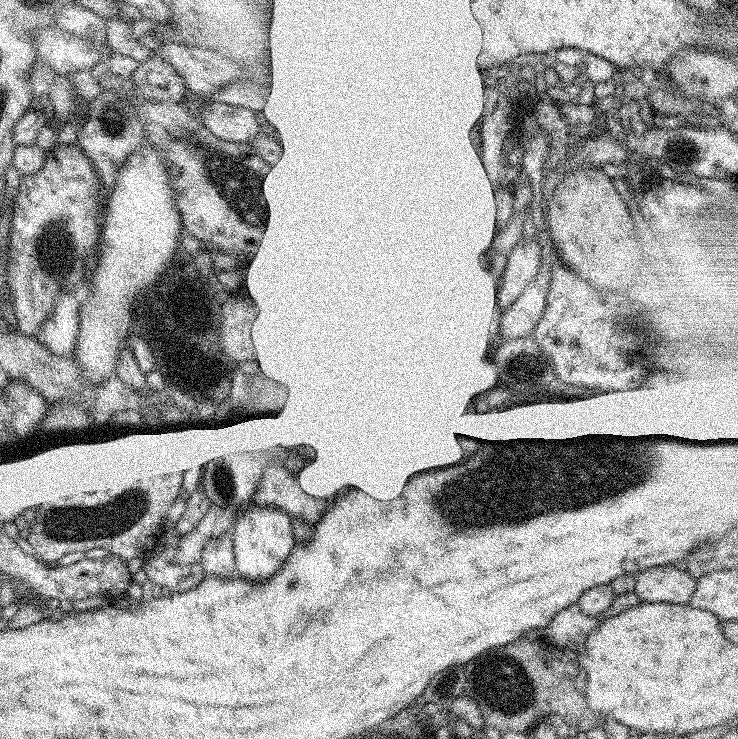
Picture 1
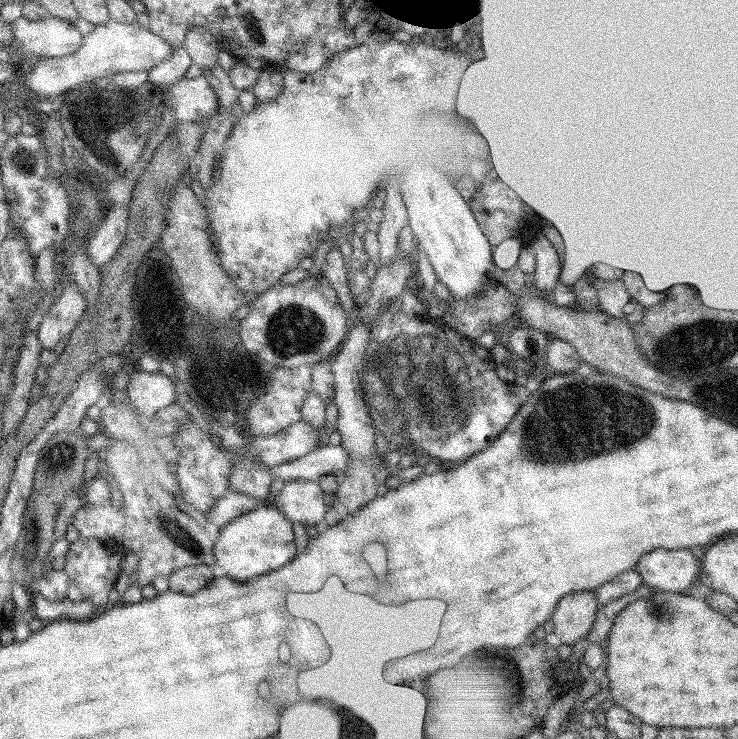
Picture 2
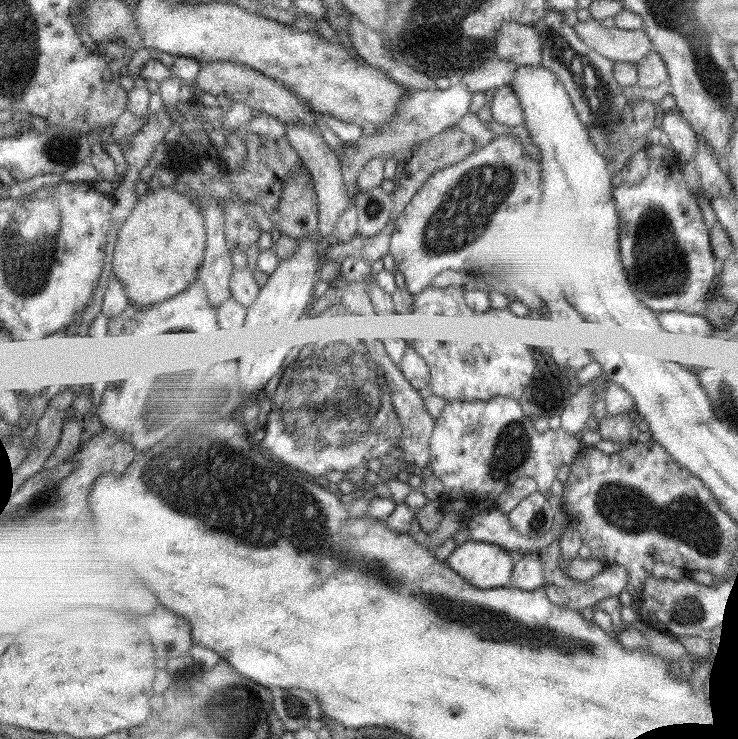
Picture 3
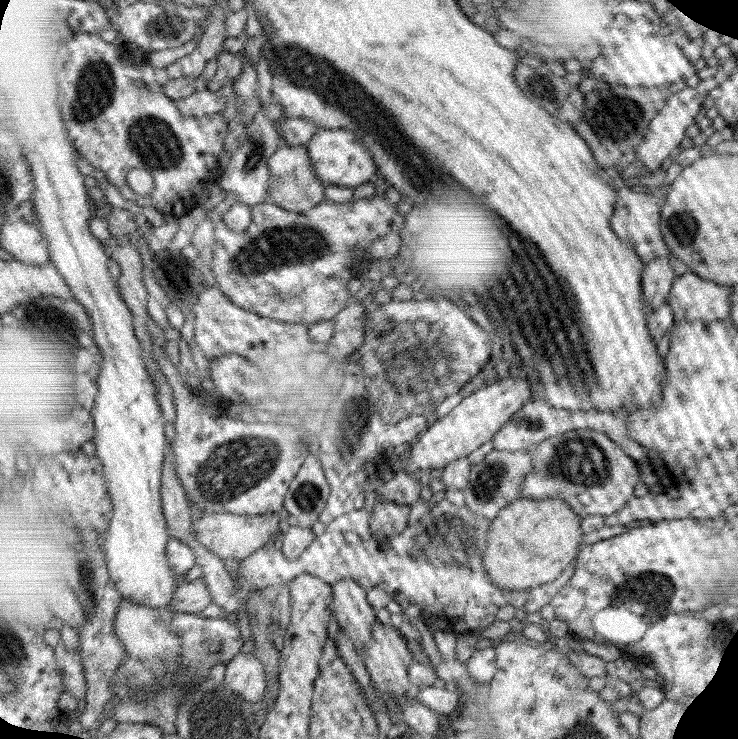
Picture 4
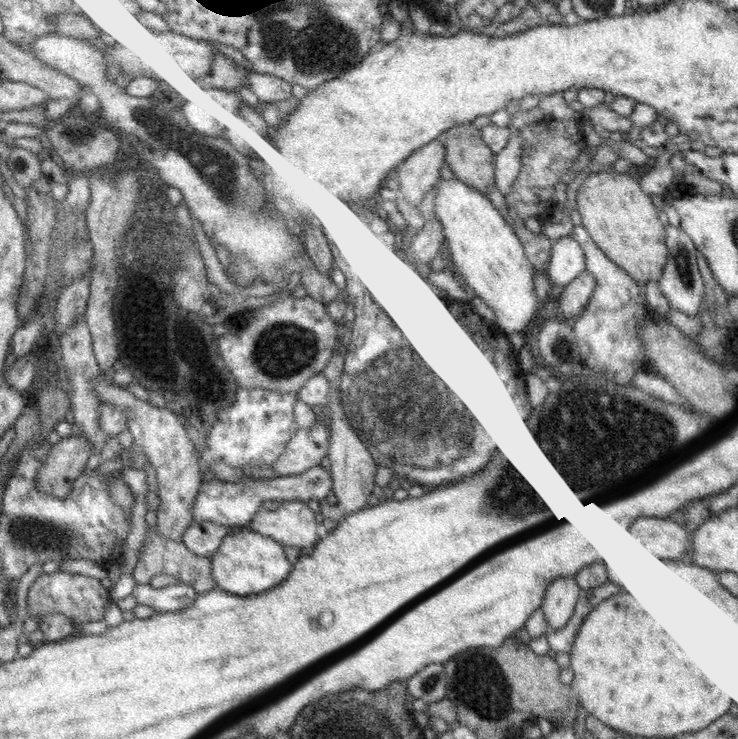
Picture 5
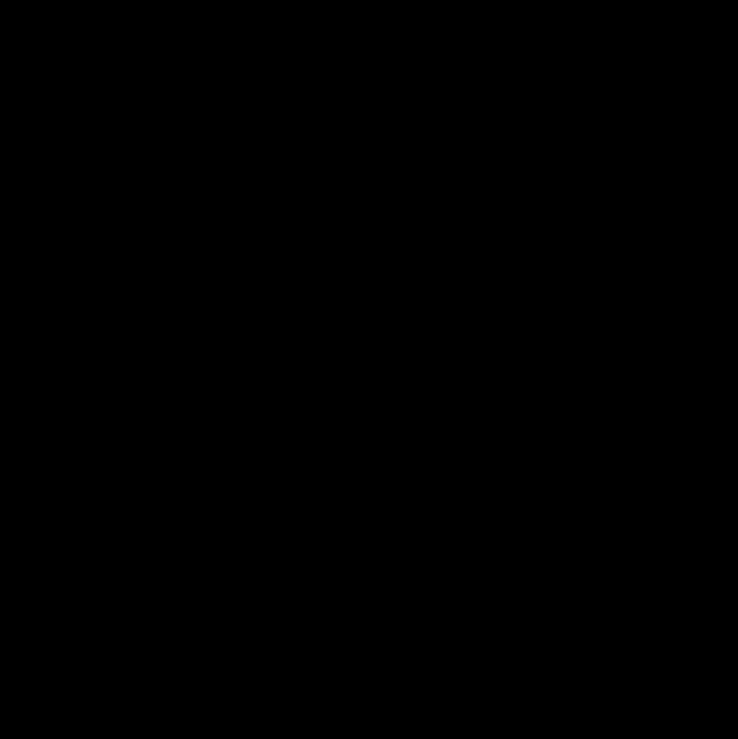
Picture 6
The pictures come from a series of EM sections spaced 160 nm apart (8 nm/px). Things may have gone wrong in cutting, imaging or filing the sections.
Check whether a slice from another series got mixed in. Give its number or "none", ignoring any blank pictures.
none

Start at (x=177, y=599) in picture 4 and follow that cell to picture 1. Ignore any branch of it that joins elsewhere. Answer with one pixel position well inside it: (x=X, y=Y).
(x=247, y=94)

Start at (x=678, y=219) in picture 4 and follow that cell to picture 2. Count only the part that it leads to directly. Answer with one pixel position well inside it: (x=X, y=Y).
(x=673, y=661)

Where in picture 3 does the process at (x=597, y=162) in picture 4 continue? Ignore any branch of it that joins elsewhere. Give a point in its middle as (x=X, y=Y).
(x=232, y=711)

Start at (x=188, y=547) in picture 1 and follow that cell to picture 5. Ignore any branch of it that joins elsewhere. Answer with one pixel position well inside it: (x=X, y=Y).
(x=202, y=539)

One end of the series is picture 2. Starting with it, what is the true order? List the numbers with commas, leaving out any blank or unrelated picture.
2, 5, 1, 3, 4

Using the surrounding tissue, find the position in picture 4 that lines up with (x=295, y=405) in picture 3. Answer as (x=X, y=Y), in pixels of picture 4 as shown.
(x=459, y=376)

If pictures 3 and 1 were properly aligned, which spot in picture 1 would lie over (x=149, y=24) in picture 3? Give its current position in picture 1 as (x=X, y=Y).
(x=593, y=17)

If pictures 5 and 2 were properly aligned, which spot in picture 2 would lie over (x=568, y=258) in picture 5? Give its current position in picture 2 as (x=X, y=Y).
(x=538, y=272)

